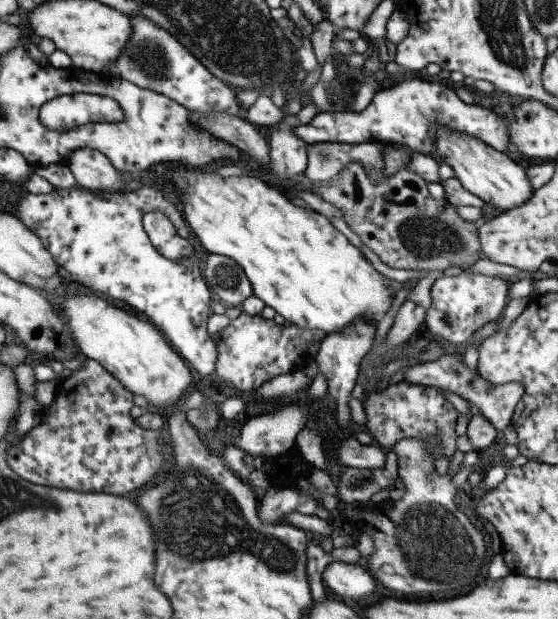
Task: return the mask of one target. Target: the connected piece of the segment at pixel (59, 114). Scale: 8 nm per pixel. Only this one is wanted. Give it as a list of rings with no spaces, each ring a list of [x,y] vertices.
[[[75,93],[55,97],[39,107],[40,123],[50,131],[70,131],[88,123],[114,124],[125,115],[105,95]]]

